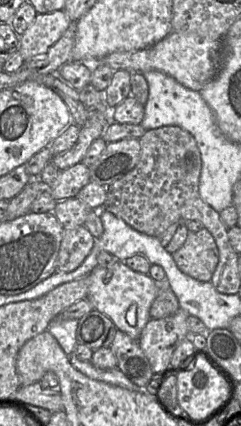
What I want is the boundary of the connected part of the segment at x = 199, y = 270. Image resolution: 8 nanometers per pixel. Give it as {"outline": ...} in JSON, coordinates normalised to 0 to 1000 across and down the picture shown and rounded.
{"outline":[[[846,533],[817,545],[784,542],[759,575],[714,601],[763,643],[834,662],[876,660],[909,615],[896,566]]]}

